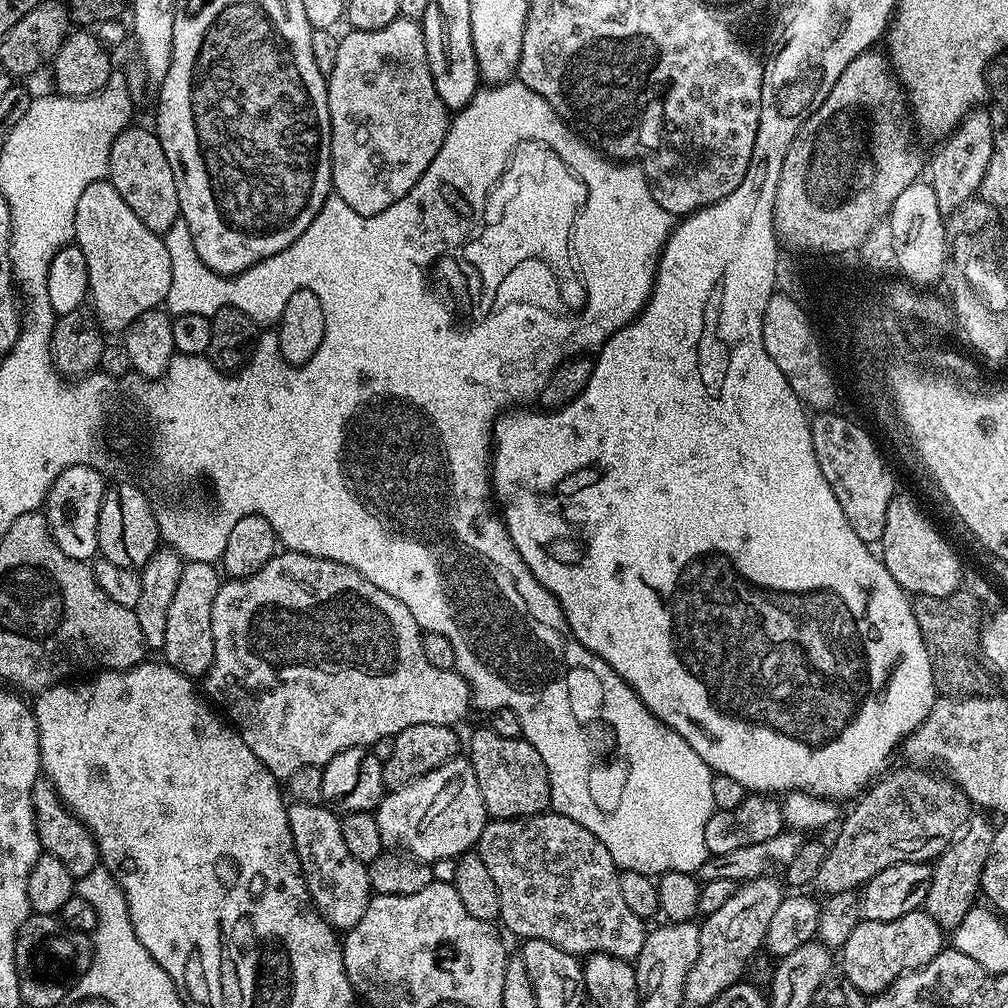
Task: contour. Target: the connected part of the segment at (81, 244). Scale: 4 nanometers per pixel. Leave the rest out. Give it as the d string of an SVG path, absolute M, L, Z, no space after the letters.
M110 180L86 186L75 210L74 230L73 241L86 259L90 306L105 333L123 333L135 318L165 303L172 266L164 239L138 218Z

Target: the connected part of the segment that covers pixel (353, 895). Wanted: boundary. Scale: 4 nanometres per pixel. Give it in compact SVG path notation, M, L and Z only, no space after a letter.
M288 804L288 821L294 838L296 853L300 859L300 871L308 884L317 912L337 930L353 928L366 914L366 906L373 895L368 877L368 865L358 862L350 854L342 838L341 817L331 807L319 804Z

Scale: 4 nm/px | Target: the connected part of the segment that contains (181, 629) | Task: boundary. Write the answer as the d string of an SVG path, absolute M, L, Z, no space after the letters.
M187 561L182 574L178 578L178 586L174 589L174 598L170 602L170 614L166 614L166 642L162 649L163 659L171 668L178 670L183 676L189 678L203 677L212 664L214 638L210 626L210 614L214 610L214 598L218 594L222 583L222 576L219 576L216 570L218 570L216 564Z

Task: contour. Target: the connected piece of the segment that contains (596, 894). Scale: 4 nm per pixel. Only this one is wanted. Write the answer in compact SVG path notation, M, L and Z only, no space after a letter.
M553 812L518 819L490 820L476 847L498 889L501 925L519 939L554 943L575 956L609 953L633 961L640 955L647 936L645 921L623 900L619 889L620 870L606 846L573 819Z

